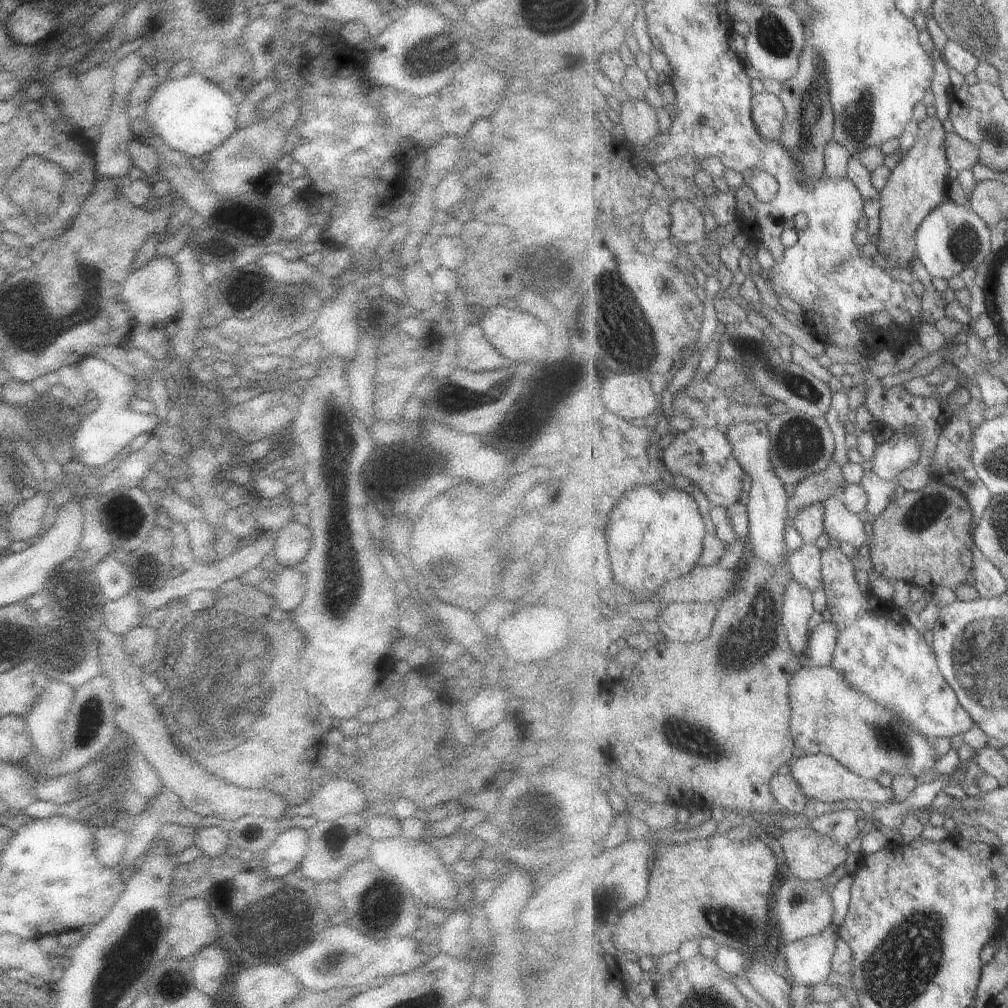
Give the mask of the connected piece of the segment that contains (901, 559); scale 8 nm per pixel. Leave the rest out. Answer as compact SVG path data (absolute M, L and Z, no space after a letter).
M933 480L920 490L907 491L874 521L869 544L874 568L870 574L880 574L889 582L898 579L921 585L930 593L940 585L956 592L972 572L972 526L972 504L953 486Z

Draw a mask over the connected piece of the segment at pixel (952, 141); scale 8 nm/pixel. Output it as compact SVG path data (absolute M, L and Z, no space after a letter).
M956 131L948 133L946 146L948 160L954 170L972 170L976 164L982 162L982 156L980 156L982 150Z

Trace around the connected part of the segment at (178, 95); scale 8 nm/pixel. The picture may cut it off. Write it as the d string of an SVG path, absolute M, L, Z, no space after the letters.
M192 73L180 80L168 78L152 90L142 127L156 132L170 148L176 148L190 157L203 156L214 152L224 140L232 138L240 130L239 108L236 110L234 106L236 102L230 93L205 76L200 76L200 73Z

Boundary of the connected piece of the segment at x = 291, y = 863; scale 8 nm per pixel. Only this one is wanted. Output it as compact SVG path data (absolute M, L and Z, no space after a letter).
M290 826L280 832L274 844L267 850L263 867L268 878L284 878L287 874L301 868L307 851L307 834L304 829Z

